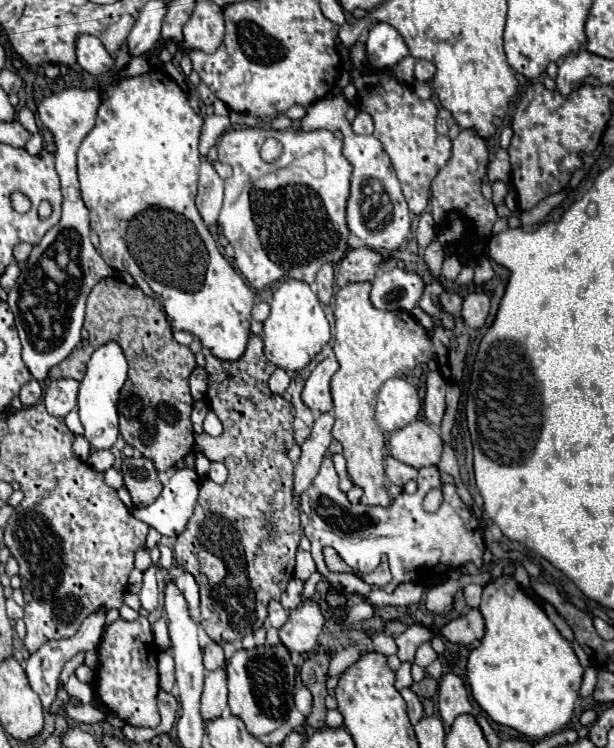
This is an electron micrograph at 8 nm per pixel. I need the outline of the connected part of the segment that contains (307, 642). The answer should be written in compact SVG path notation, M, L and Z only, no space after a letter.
M305 600L295 610L289 612L289 620L281 626L279 638L289 652L305 654L313 650L313 646L317 644L317 636L321 634L323 624L325 618L317 602Z

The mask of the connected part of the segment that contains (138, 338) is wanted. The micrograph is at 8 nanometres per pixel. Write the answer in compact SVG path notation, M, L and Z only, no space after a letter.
M117 278L101 280L87 298L85 330L89 332L89 346L75 348L59 366L51 368L51 378L75 378L85 376L85 366L95 348L107 340L115 340L129 362L129 378L119 398L119 430L129 446L149 458L159 472L167 472L171 466L183 460L183 456L195 444L195 432L191 424L193 396L189 392L189 374L195 368L195 356L187 346L181 346L173 338L173 330L165 318L159 300L133 288Z

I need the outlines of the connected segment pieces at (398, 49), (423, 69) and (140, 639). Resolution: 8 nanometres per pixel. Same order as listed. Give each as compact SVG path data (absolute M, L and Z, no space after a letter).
M377 22L371 28L365 46L367 60L373 70L391 70L409 54L409 48L401 34L387 22Z
M417 60L415 64L415 78L421 82L429 82L435 76L435 64L429 60Z
M123 618L107 624L105 634L97 646L99 666L95 670L93 688L95 698L107 708L107 712L119 716L131 726L155 728L161 722L157 710L159 672L157 672L157 650L153 644L153 632L147 618L127 622Z

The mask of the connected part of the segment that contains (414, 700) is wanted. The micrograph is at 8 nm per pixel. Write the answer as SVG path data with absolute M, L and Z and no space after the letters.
M403 688L403 690L401 690L401 696L403 696L403 700L407 702L411 724L417 724L417 722L423 718L423 706L421 706L419 696L417 696L417 694L413 694L413 692L411 692L411 688Z

